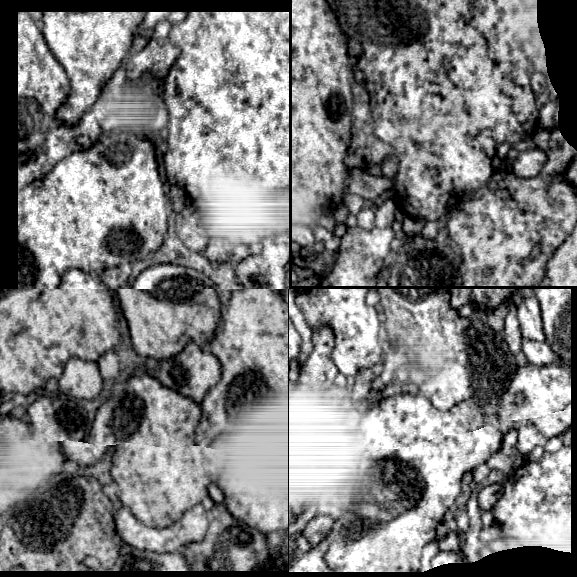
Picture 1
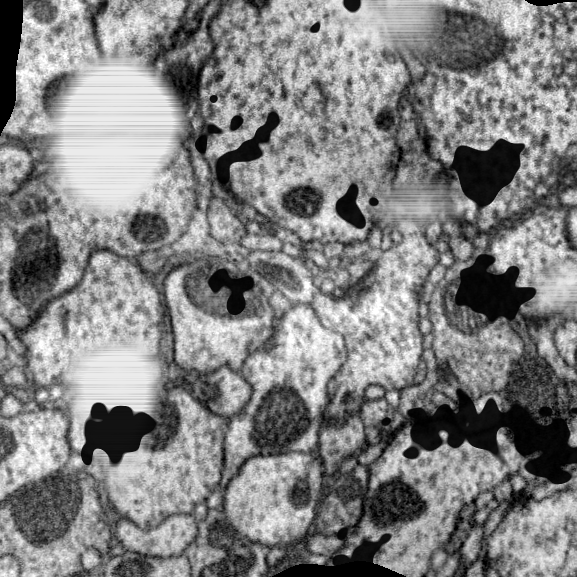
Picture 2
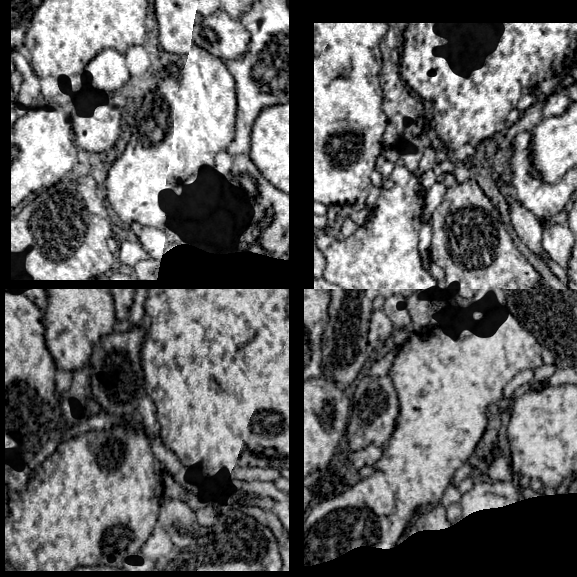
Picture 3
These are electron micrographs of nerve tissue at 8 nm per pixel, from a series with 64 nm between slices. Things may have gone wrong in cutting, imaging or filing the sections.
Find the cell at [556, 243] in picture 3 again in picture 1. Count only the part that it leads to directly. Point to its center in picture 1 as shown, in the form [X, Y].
[529, 316]

